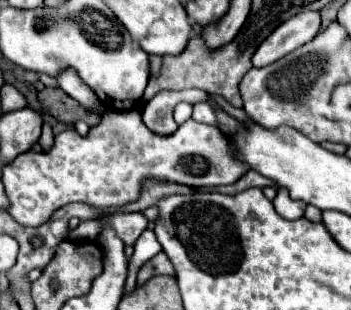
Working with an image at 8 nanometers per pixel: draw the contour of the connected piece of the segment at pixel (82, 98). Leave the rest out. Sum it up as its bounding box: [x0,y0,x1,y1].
[57,67,105,113]

